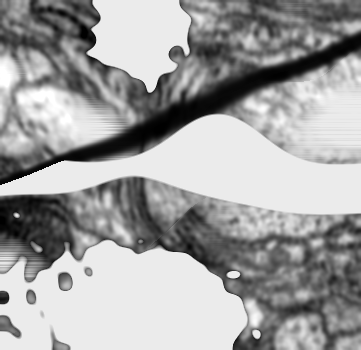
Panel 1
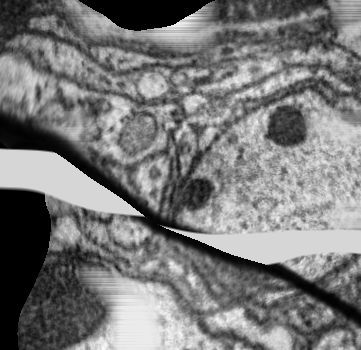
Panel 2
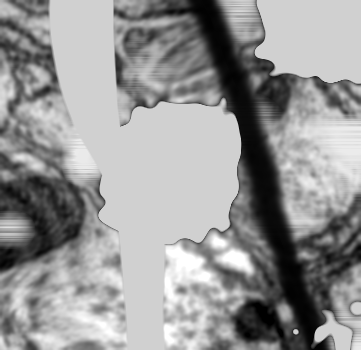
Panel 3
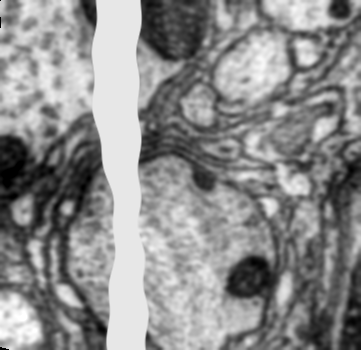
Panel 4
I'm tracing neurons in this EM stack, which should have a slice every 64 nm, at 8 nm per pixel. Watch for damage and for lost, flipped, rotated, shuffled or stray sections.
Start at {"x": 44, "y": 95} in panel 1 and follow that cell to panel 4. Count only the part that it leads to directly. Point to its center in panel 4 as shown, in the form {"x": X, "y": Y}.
{"x": 247, "y": 71}

